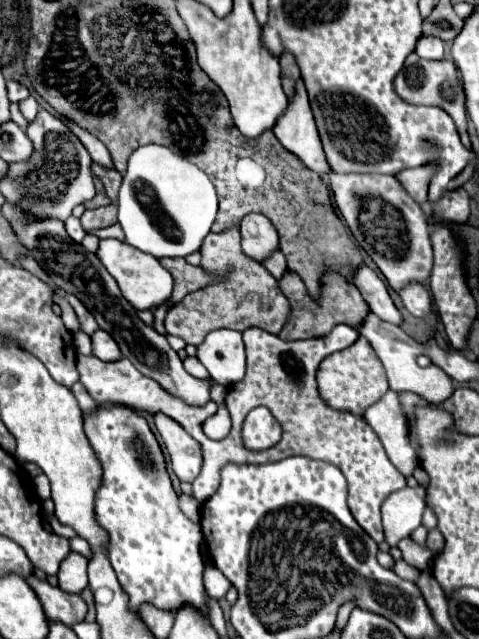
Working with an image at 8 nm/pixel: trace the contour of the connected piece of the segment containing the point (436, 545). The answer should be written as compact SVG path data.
M430 530L430 532L428 532L428 548L430 548L434 554L438 554L438 552L444 548L444 538L442 538L442 534L440 534L438 530Z

